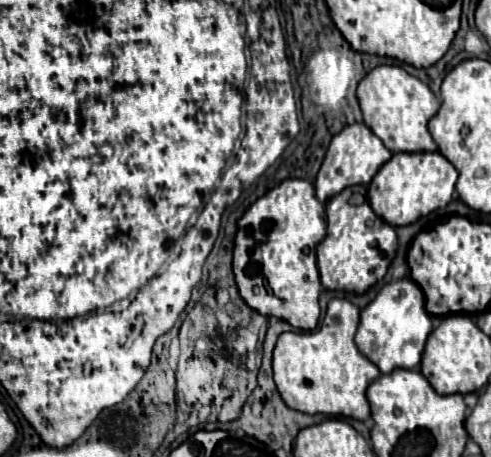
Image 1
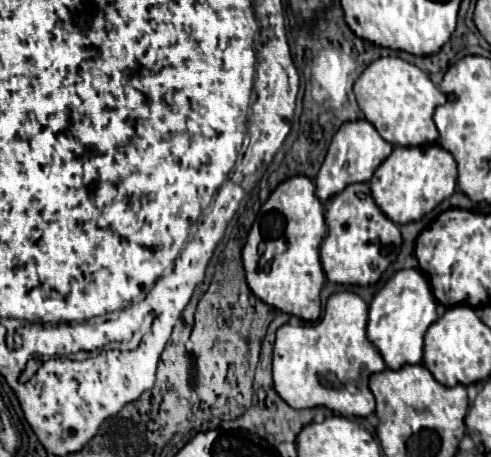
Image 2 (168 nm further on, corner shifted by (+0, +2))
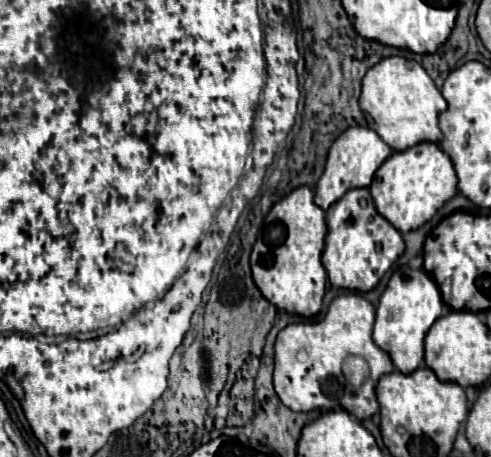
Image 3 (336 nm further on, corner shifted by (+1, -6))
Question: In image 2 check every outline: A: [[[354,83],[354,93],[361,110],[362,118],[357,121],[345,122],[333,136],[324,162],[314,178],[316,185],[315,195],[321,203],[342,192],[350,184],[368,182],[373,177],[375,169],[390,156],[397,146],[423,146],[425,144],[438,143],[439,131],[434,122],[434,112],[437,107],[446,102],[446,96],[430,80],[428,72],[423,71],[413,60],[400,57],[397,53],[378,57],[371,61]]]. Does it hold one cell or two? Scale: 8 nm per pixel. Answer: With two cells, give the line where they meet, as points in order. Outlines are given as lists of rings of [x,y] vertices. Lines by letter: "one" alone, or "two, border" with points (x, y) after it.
A: two, border (362, 117), (384, 139), (394, 146)

